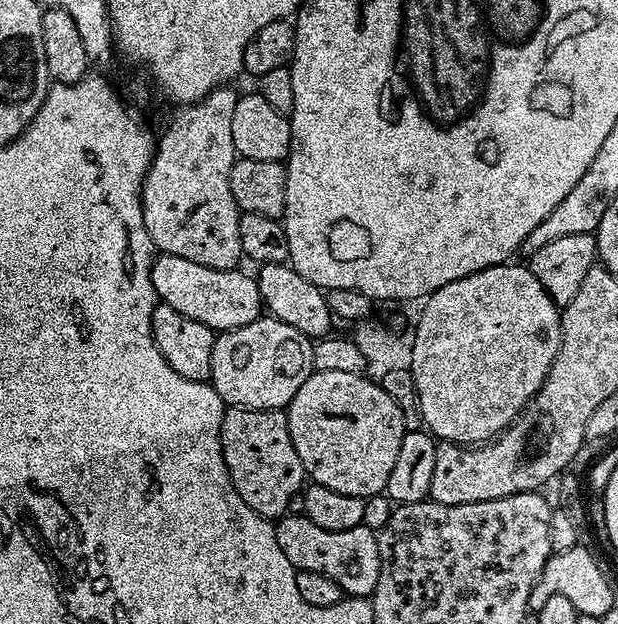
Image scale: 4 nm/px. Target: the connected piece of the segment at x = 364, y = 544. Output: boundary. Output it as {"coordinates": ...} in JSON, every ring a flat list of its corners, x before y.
{"coordinates":[[287,513,275,523,275,528,278,548,282,548,286,560,290,560,296,570,322,572,322,576,330,576,345,595,353,598,368,598,376,591,380,571,377,531,361,524,346,532,330,532,318,528,318,524,304,514]]}

